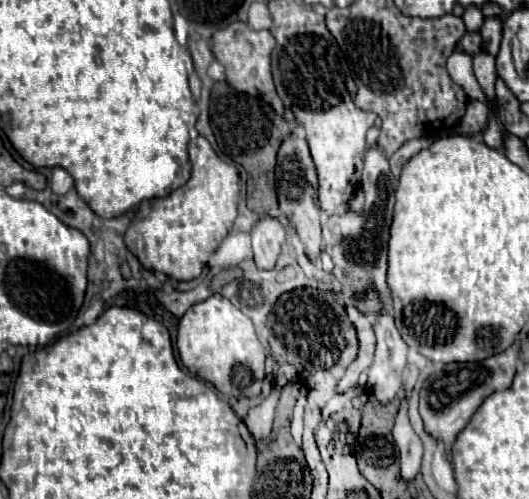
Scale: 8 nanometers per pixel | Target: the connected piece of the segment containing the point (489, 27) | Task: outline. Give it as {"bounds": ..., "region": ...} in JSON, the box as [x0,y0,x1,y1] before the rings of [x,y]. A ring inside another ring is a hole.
{"bounds":[481,16,503,56],"region":[[[499,16],[493,18],[485,18],[483,26],[481,26],[481,36],[483,36],[483,48],[491,54],[497,56],[499,52],[499,44],[501,44],[501,30],[503,30],[503,22]]]}

